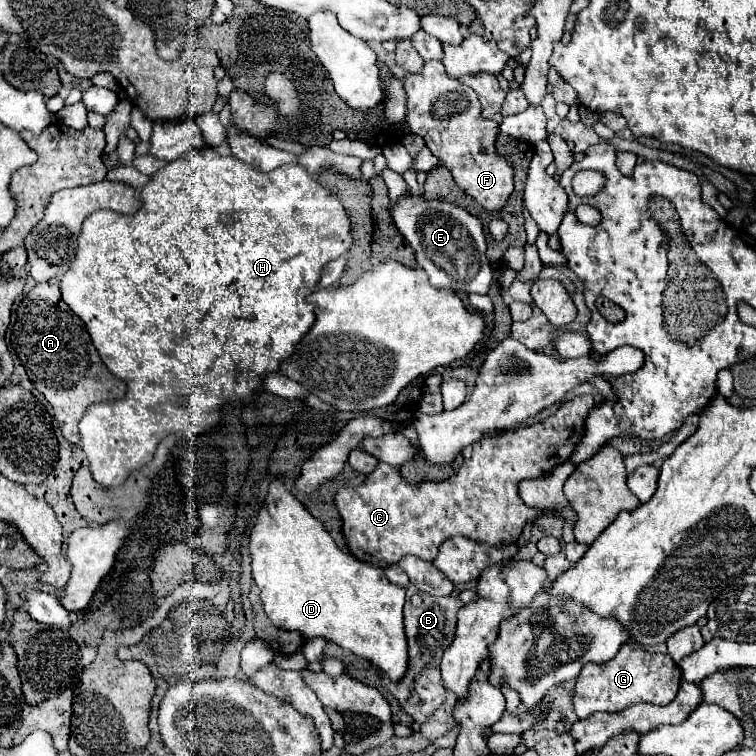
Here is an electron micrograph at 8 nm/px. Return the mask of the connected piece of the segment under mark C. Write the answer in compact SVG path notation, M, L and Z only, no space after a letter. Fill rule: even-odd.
M581 395L565 401L559 411L539 423L481 439L473 445L471 459L465 459L445 481L411 485L401 477L399 469L379 461L361 487L345 487L335 495L349 551L361 561L387 567L409 553L435 561L441 543L457 535L497 549L511 545L513 539L523 537L527 521L537 521L545 515L541 509L525 507L517 493L519 483L551 473L573 455L593 407L593 397Z

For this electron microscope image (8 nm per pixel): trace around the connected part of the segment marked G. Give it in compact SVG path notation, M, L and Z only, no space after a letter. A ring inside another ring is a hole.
M627 641L619 653L605 663L587 663L575 683L573 709L579 719L591 717L597 711L617 713L635 703L669 705L681 685L681 669L671 655L655 655L645 651L641 645Z

